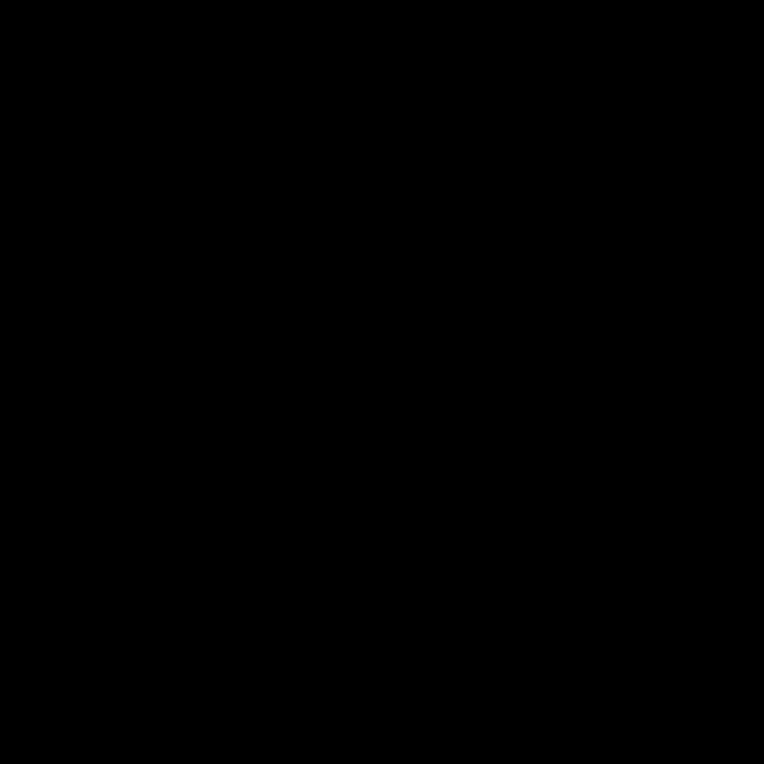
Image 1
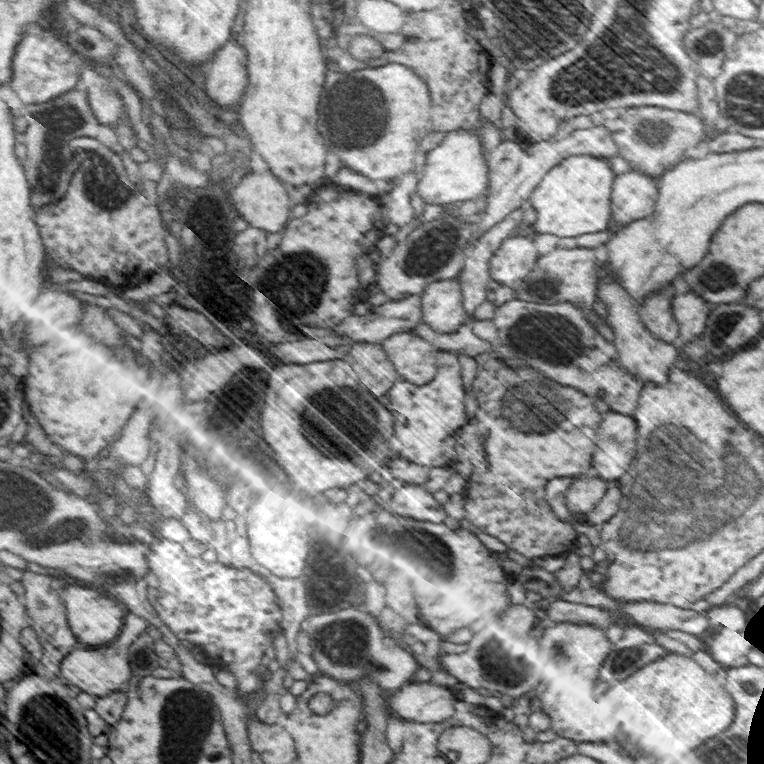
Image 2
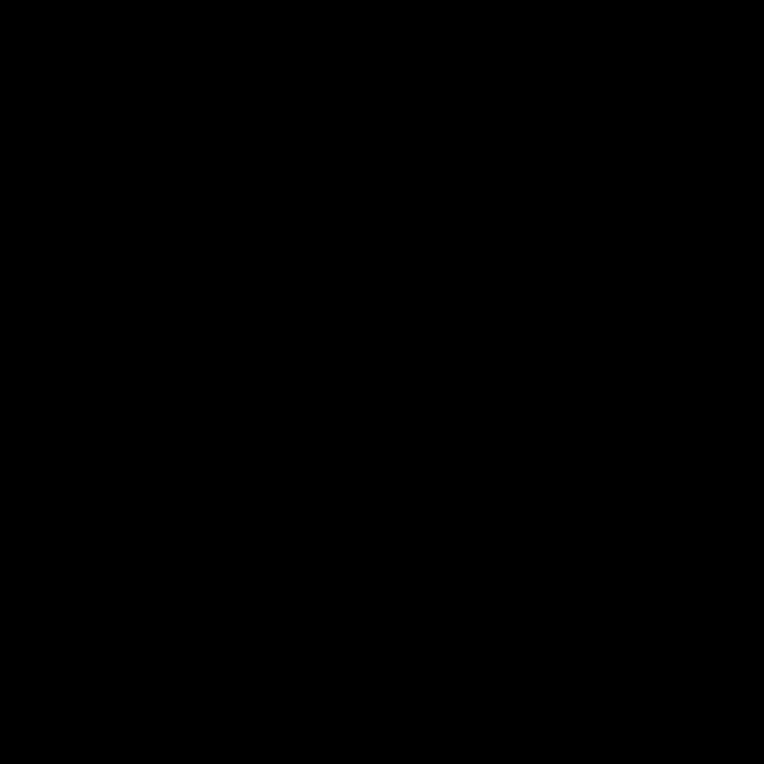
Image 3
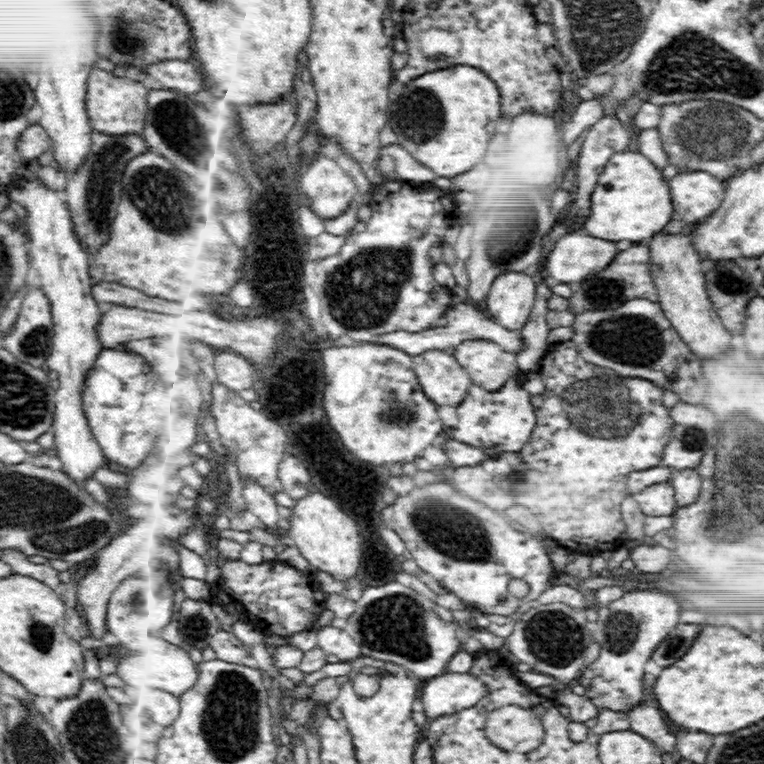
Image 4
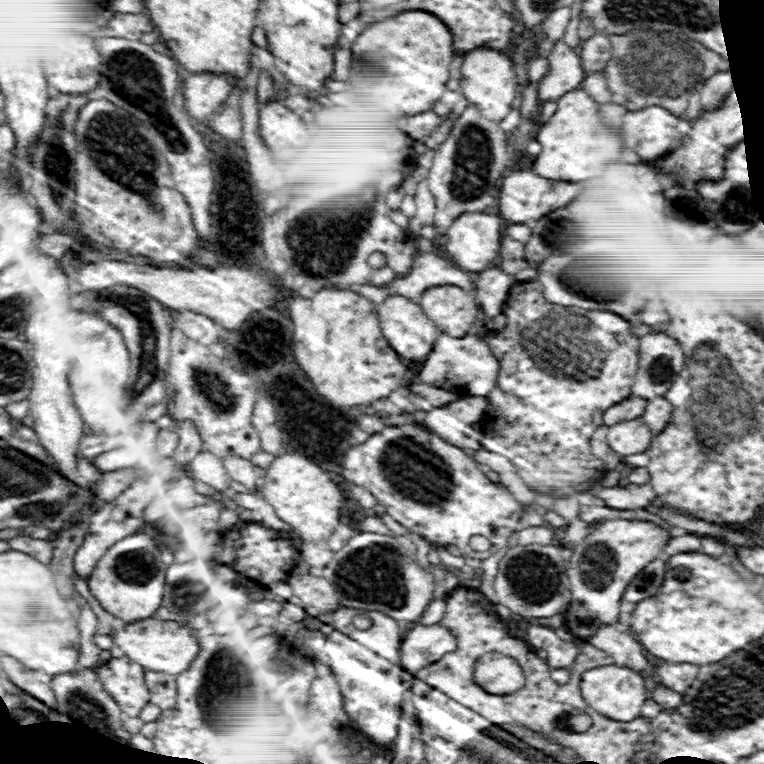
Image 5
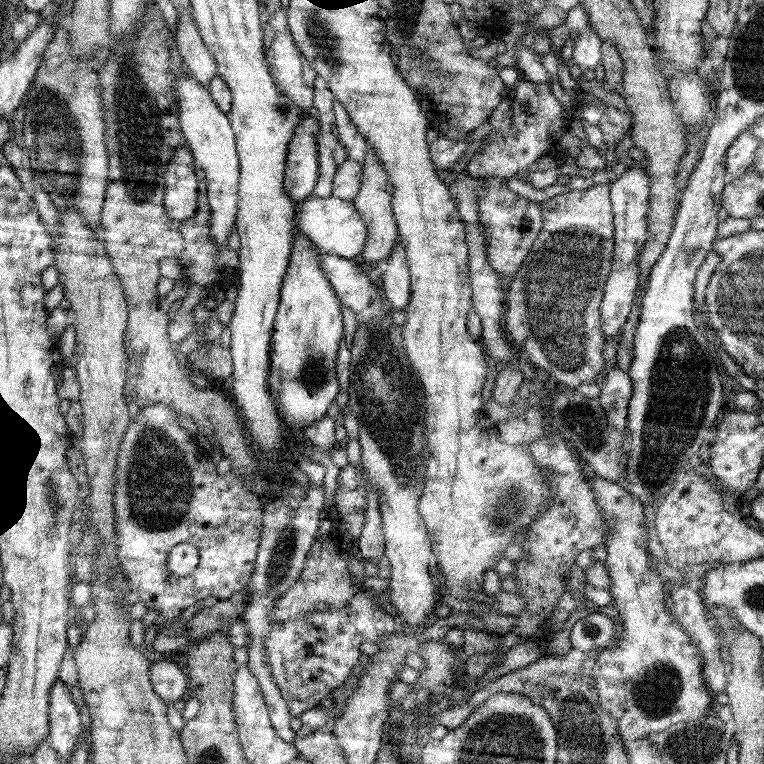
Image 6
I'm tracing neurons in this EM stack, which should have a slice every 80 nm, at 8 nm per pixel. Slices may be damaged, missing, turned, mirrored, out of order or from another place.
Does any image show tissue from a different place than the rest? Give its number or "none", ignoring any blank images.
6

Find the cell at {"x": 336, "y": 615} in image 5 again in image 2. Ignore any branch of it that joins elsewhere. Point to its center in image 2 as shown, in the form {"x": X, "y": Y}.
{"x": 328, "y": 747}

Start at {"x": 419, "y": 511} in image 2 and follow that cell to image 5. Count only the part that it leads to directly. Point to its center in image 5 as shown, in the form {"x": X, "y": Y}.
{"x": 450, "y": 422}

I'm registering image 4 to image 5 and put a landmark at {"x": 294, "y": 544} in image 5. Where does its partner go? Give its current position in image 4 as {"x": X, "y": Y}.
{"x": 317, "y": 589}

